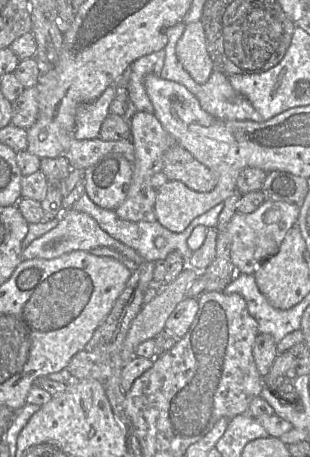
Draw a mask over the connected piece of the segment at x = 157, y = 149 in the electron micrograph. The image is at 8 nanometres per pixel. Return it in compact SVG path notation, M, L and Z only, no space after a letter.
M136 111L130 119L129 125L131 140L134 145L132 180L126 199L115 209L115 212L123 220L152 222L156 220L155 201L157 189L153 187L151 180L154 174L162 171L163 155L175 140L153 113Z

